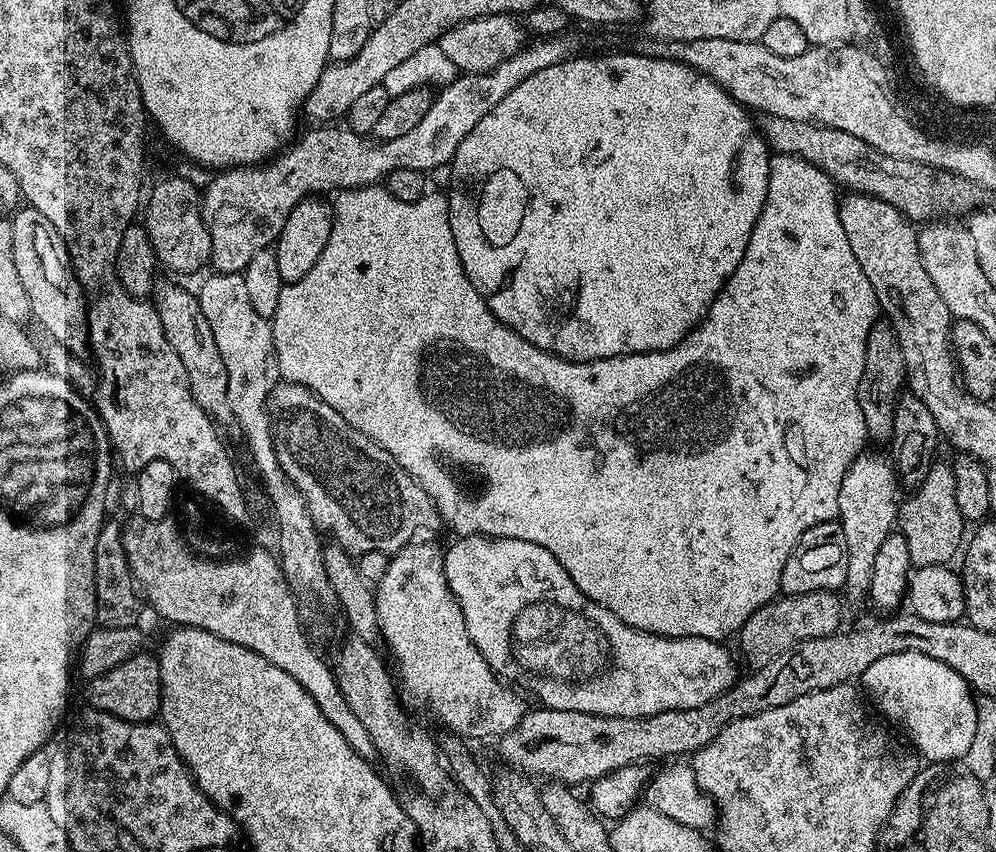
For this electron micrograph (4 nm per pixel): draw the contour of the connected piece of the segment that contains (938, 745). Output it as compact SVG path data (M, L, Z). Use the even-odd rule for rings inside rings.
M917 652L886 654L886 658L878 658L874 666L865 670L863 684L866 696L868 691L867 699L888 711L889 718L904 728L905 734L913 740L915 751L923 759L925 756L926 761L956 760L973 751L979 718L978 700L958 670Z

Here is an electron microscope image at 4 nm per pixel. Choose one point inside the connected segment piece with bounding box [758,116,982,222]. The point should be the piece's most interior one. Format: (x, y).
(920, 192)

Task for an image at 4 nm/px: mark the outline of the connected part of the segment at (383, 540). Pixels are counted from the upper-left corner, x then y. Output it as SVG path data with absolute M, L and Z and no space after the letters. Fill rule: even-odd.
M281 382L277 384L272 396L268 399L268 417L272 420L272 441L274 442L274 450L278 454L278 462L282 466L282 470L286 474L286 478L290 478L290 482L304 495L304 501L308 507L308 513L317 529L325 537L331 538L335 543L341 544L347 552L359 554L361 552L369 552L370 550L378 550L379 552L387 552L395 554L401 548L405 548L408 544L413 543L417 539L416 532L420 532L423 528L432 528L438 524L438 513L432 499L426 494L426 490L422 490L422 486L416 483L416 479L406 470L402 470L402 466L398 466L398 462L394 462L394 458L386 450L382 450L382 446L378 446L369 436L362 434L358 430L354 430L354 426L350 426L346 422L346 418L342 418L342 414L338 414L338 410L334 410L322 398L318 398L315 392L308 388L304 388L301 384L289 384Z

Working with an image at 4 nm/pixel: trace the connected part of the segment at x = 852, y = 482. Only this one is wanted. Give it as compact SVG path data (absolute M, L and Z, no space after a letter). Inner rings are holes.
M861 454L846 472L846 478L842 480L842 490L838 490L838 510L840 515L838 523L842 526L842 534L846 534L846 550L848 551L848 561L846 562L846 582L843 591L848 592L852 600L864 600L868 594L870 586L870 574L874 574L874 557L878 555L878 550L882 547L882 542L897 527L898 524L898 481L893 465L887 459L880 456L868 456Z

